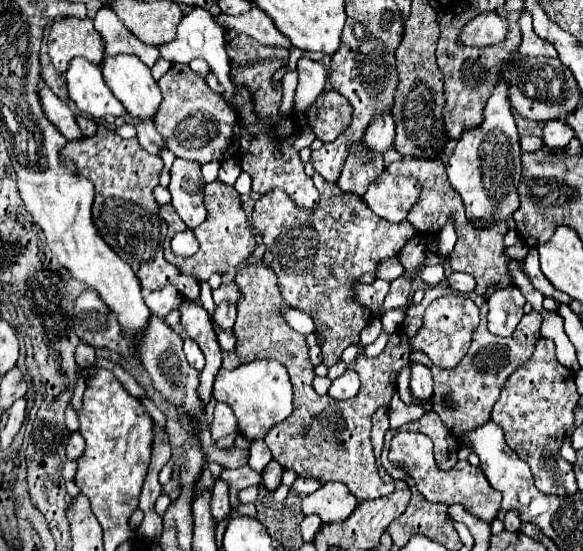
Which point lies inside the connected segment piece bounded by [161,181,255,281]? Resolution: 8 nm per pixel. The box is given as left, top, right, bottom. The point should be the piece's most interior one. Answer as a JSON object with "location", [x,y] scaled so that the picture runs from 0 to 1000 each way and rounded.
{"location":[386,436]}

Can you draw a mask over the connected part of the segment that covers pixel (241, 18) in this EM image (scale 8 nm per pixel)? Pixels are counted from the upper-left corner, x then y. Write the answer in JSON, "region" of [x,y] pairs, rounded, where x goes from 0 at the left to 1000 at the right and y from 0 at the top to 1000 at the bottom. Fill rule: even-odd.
{"region":[[[431,2],[431,16],[424,24],[413,24],[407,31],[376,27],[372,38],[379,38],[379,45],[386,53],[407,53],[410,60],[424,60],[427,67],[448,74],[451,82],[482,82],[489,89],[496,89],[496,82],[499,82],[496,71],[475,56],[465,31],[455,20],[448,20],[434,2]]]}

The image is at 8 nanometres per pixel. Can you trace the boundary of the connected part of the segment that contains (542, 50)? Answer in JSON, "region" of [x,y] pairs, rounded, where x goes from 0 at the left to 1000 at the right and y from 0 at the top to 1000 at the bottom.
{"region":[[[897,20],[894,34],[890,34],[890,45],[894,45],[894,56],[897,56],[897,78],[890,85],[890,107],[894,111],[901,111],[904,103],[925,103],[925,100],[931,100],[931,103],[955,103],[952,85],[942,74],[935,74],[935,71],[918,64],[918,56],[911,49],[907,24]]]}

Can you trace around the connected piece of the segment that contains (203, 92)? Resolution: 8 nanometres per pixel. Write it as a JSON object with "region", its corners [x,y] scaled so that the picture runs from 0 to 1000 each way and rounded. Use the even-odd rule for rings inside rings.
{"region":[[[297,118],[276,143],[273,158],[280,169],[276,205],[269,209],[266,234],[286,260],[286,270],[310,289],[358,296],[358,292],[383,292],[400,285],[410,274],[410,227],[407,209],[386,180],[362,165],[352,143],[324,125],[324,118]]]}

